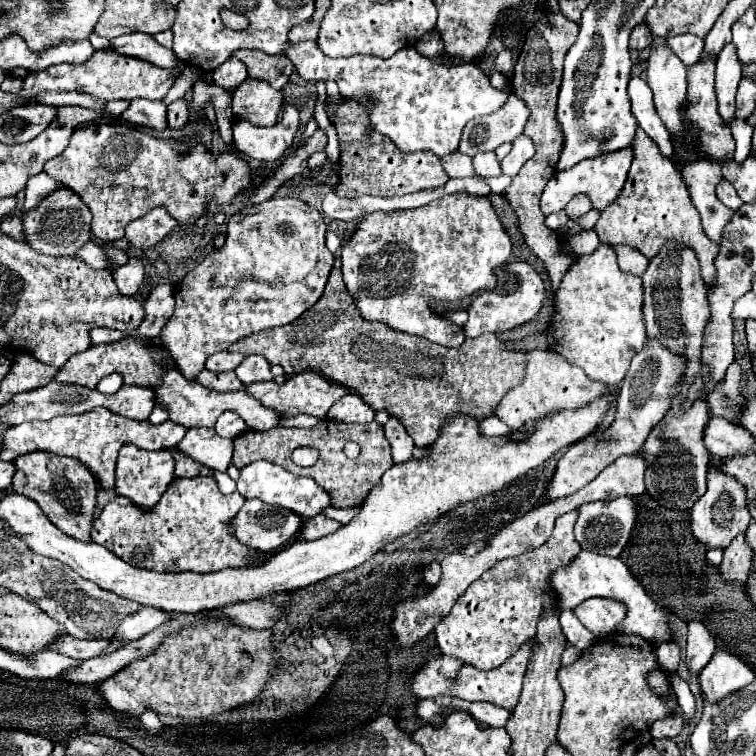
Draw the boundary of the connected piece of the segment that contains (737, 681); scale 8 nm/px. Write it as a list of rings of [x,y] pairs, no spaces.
[[[716,649],[710,663],[700,671],[700,691],[710,699],[718,701],[726,693],[734,693],[754,681],[754,671],[728,649]]]

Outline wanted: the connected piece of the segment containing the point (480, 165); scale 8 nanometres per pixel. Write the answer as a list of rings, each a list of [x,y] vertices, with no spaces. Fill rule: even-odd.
[[[494,151],[478,153],[472,161],[474,161],[474,169],[476,169],[478,175],[494,177],[494,175],[500,175],[500,173],[502,173],[502,169],[500,169],[500,159],[496,157]]]

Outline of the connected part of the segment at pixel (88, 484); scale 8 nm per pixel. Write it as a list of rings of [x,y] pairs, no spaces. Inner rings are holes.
[[[28,453],[26,457],[18,457],[14,461],[18,473],[14,475],[12,487],[16,493],[34,499],[44,515],[66,535],[74,537],[76,541],[88,541],[94,511],[96,511],[96,481],[88,469],[82,469],[78,461],[72,457],[54,457],[50,453]]]

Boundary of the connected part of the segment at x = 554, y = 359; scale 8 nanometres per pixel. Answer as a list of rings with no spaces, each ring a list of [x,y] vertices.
[[[534,349],[526,353],[526,373],[520,385],[510,389],[502,397],[502,401],[494,407],[494,415],[500,421],[504,421],[510,429],[520,429],[524,423],[544,417],[550,411],[574,409],[578,405],[584,405],[586,401],[594,401],[604,391],[606,391],[606,385],[588,379],[580,367],[570,365],[560,353]]]

